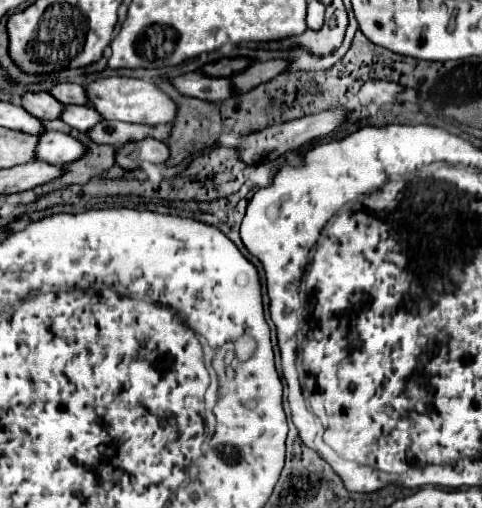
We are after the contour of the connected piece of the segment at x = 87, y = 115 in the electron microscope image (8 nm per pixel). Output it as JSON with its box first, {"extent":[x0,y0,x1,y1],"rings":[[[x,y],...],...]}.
{"extent":[61,105,103,133],"rings":[[[69,105],[69,107],[65,107],[65,117],[61,117],[61,119],[65,123],[69,123],[71,127],[83,131],[83,133],[91,131],[97,123],[103,121],[103,117],[93,107],[89,107],[89,105],[85,105],[85,107]]]}

